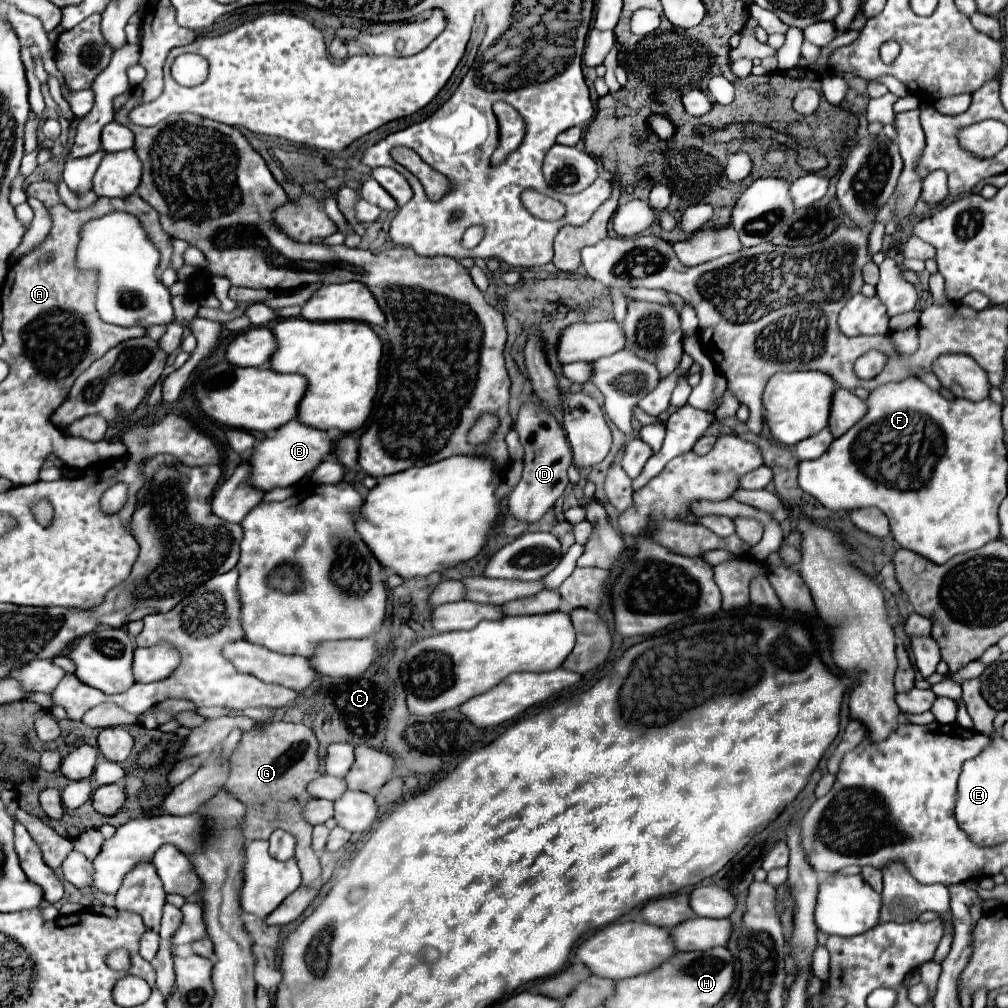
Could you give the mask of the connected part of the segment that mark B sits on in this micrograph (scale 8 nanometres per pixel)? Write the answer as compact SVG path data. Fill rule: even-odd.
M290 420L288 424L264 436L260 444L248 456L244 456L252 468L250 486L256 486L256 490L262 492L270 492L274 488L296 484L304 474L312 472L320 464L322 456L332 450L332 444L334 442L328 436L328 432L304 426L298 420Z

